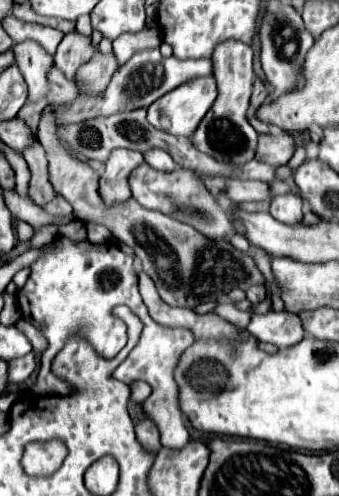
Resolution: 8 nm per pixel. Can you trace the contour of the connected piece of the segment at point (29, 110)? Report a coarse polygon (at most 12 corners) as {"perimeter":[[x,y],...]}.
{"perimeter":[[45,100],[30,102],[17,112],[17,118],[33,126],[39,124]]}

